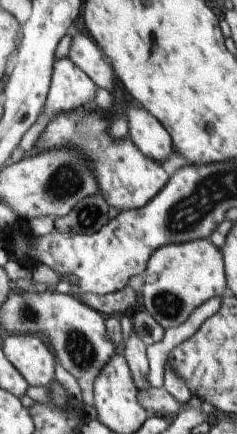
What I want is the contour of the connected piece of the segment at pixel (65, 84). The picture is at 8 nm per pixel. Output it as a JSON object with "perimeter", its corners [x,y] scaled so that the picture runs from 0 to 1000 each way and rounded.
{"perimeter":[[[283,129],[253,136],[228,136],[215,152],[215,187],[207,205],[181,240],[181,251],[135,283],[135,290],[110,300],[84,327],[72,332],[105,350],[148,336],[156,313],[194,290],[203,279],[232,274],[253,260],[363,247],[367,251],[397,247],[397,205],[409,198],[329,157]]]}

